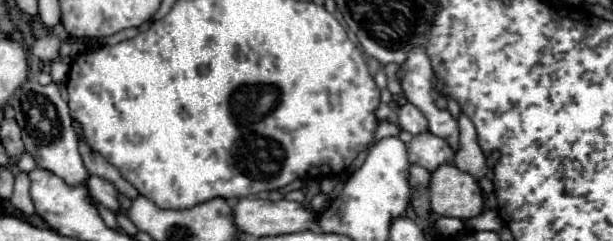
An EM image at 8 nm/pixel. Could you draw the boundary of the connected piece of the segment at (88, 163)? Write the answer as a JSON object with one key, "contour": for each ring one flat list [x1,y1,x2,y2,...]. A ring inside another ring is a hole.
{"contour":[[79,139,79,153,81,153,81,159,83,159,83,163,85,163,85,167,87,167,87,171,89,171,91,175,107,177,107,181,111,181,111,183,113,183,121,193,125,193,129,199,135,199,135,197,139,195,137,189,131,187,131,185,127,185,127,181,123,181,123,177,119,175,119,171,117,171,111,163,107,163,103,155,95,153,83,139]]}

